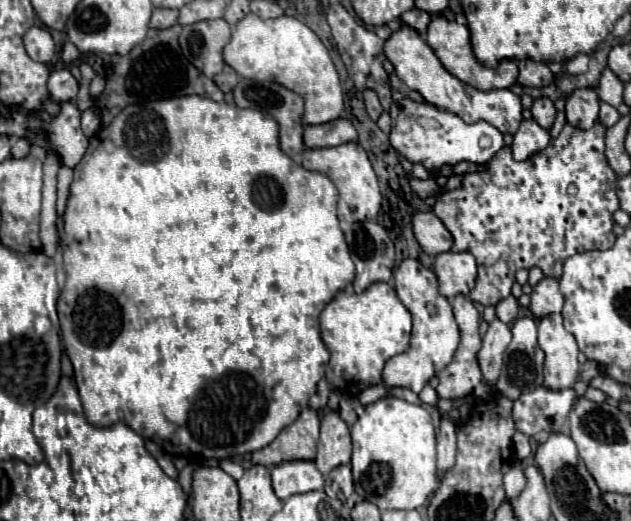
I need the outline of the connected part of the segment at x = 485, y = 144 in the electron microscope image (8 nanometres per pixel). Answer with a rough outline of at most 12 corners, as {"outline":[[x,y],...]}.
{"outline":[[392,102],[390,144],[410,162],[486,164],[502,150],[488,122]]}

